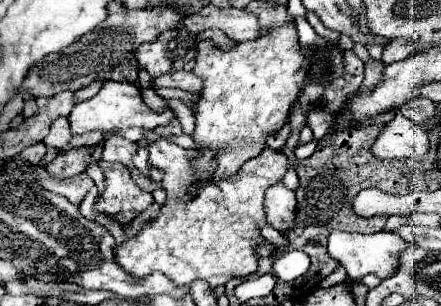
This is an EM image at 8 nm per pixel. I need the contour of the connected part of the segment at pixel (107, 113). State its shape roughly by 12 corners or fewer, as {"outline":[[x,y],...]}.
{"outline":[[106,81],[76,103],[70,133],[154,129],[174,117],[154,113],[136,85]]}

